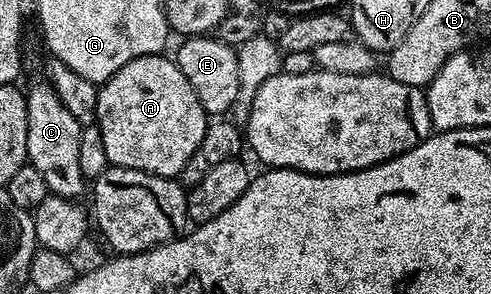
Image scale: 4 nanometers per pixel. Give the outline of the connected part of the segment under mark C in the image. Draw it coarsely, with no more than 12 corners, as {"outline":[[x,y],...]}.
{"outline":[[46,78],[25,87],[27,163],[82,200],[81,120]]}

